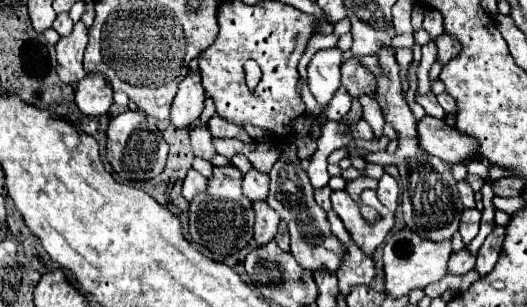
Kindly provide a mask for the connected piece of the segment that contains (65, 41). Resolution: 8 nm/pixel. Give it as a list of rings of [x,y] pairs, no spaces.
[[[77,21],[73,25],[73,31],[69,37],[59,39],[55,45],[57,49],[57,75],[63,83],[73,85],[79,83],[87,73],[83,71],[83,51],[87,47],[87,27],[83,21]]]

